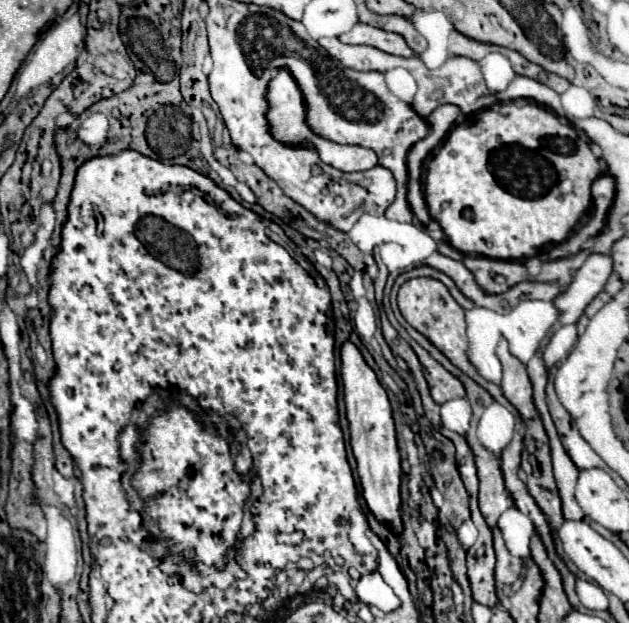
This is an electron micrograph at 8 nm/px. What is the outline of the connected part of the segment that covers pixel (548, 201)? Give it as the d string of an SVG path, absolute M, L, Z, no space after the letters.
M506 102L506 104L496 104L492 108L486 108L482 112L478 112L476 116L472 116L468 122L458 124L452 134L448 134L448 138L444 140L444 144L436 150L432 162L428 164L428 176L426 176L426 202L428 202L428 210L430 216L442 226L448 242L464 252L464 254L482 254L488 258L496 258L496 260L522 260L522 258L532 258L536 256L536 252L540 252L546 246L554 246L564 242L564 238L568 238L568 234L572 234L574 226L578 224L578 220L584 216L584 212L590 208L592 202L592 194L590 194L590 186L592 182L600 176L600 162L598 158L592 154L588 140L582 138L582 134L576 132L574 126L570 124L562 124L556 114L548 112L546 108L538 106L536 102Z

